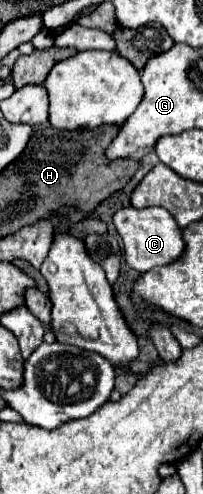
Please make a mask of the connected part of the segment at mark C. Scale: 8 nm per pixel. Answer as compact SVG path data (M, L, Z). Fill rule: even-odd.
M127 206L127 208L121 208L113 214L113 224L123 240L127 264L141 274L179 260L183 250L185 250L183 232L175 224L175 218L165 208L135 210L133 206Z

